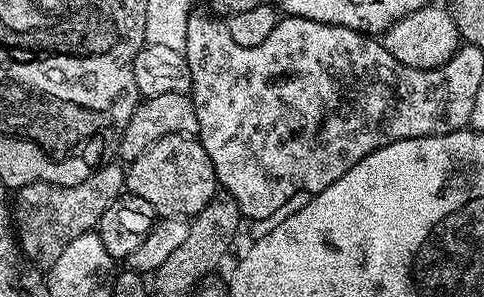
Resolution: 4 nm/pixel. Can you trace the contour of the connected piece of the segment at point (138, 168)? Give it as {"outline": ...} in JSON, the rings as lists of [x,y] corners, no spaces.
{"outline":[[[168,136],[159,138],[151,150],[147,150],[128,165],[125,177],[126,189],[132,195],[151,202],[158,217],[183,216],[192,218],[218,195],[219,185],[215,166],[203,150],[200,139],[193,136]]]}

